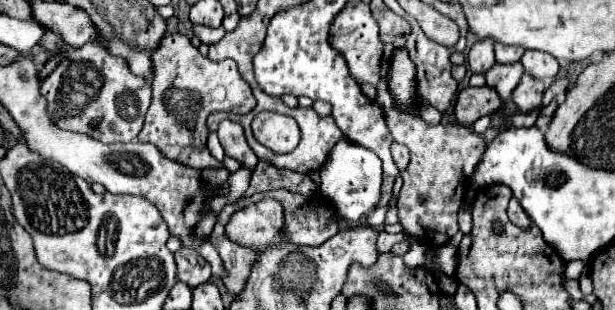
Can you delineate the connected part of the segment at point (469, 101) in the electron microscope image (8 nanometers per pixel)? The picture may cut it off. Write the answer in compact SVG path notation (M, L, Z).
M467 87L459 91L455 103L455 119L463 125L473 125L483 115L493 115L503 109L503 99L493 87Z

